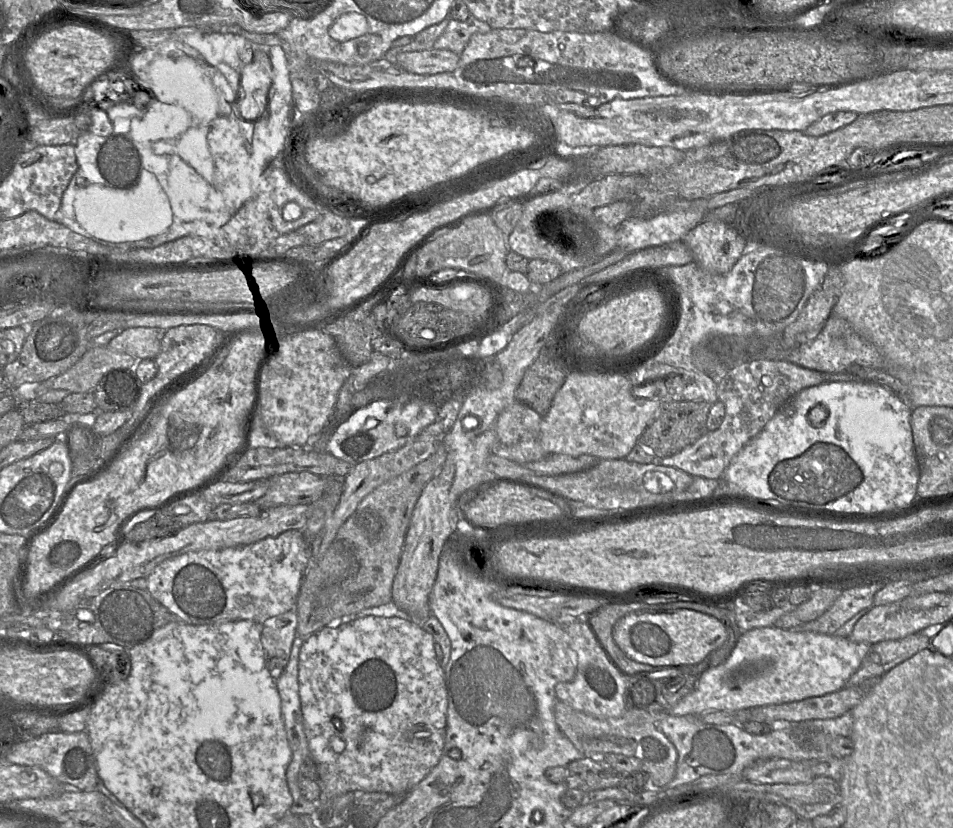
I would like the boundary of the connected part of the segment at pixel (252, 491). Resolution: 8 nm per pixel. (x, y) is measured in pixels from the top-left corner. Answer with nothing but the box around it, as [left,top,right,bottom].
[202,480,269,507]

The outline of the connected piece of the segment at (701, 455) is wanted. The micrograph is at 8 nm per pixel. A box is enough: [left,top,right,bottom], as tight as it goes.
[658,359,860,480]

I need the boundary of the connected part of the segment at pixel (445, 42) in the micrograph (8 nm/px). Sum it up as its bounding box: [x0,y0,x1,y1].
[433,15,492,55]

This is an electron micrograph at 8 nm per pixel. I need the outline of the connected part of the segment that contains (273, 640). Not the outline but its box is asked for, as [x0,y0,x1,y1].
[259,610,297,679]

